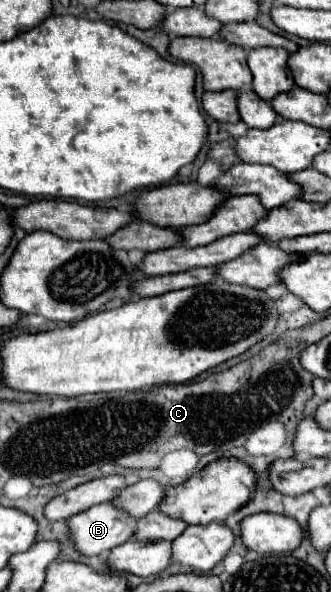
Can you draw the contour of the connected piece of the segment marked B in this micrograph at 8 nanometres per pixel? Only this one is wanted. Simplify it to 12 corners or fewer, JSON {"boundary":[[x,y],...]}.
{"boundary":[[110,501],[70,517],[74,551],[106,555],[134,535]]}

